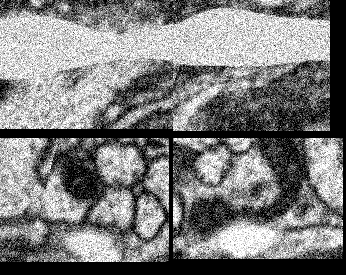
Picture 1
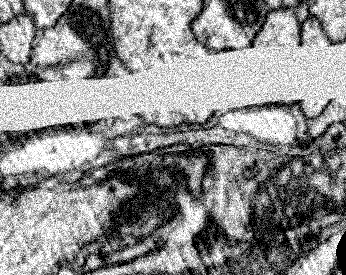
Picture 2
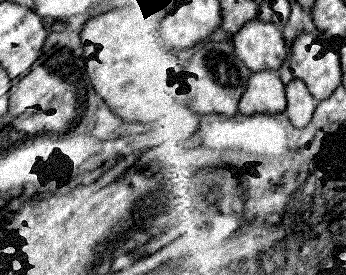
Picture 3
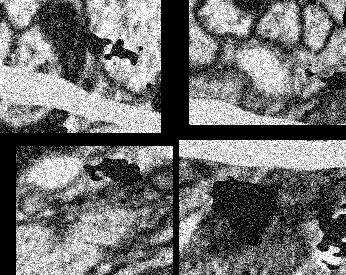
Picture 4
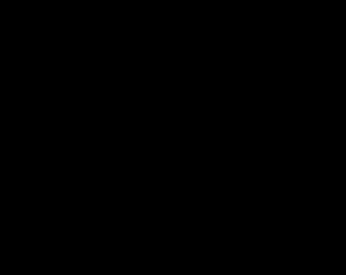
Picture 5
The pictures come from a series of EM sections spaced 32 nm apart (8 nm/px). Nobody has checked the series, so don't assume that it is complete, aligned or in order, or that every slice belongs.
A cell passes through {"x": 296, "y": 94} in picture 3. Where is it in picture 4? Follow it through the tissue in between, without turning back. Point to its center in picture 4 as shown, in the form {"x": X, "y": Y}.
{"x": 317, "y": 25}

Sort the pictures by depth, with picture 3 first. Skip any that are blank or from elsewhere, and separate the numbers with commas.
3, 2, 1, 4

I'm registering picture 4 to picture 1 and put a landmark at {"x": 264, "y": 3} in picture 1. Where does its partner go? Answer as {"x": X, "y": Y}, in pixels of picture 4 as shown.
{"x": 274, "y": 96}

